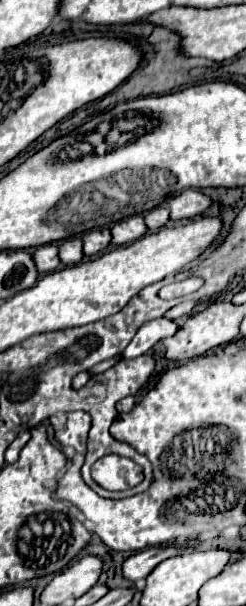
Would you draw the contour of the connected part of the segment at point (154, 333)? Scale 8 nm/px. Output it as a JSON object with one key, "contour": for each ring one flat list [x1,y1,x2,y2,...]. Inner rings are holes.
{"contour":[[159,318,159,320,146,322,139,328,139,332,135,334,135,338,129,342,129,346,125,348,125,352,121,354,121,358,143,356,157,342,173,336,175,332,177,332,177,324,171,322,171,320,167,320,167,318]]}

